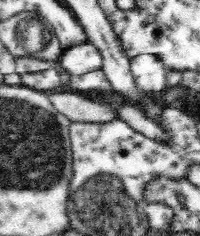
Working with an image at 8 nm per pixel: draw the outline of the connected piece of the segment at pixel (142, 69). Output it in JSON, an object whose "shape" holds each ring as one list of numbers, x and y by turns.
{"shape":[[139,54,130,59,130,71,139,90,160,93,166,90,165,73,168,68,151,54]]}

